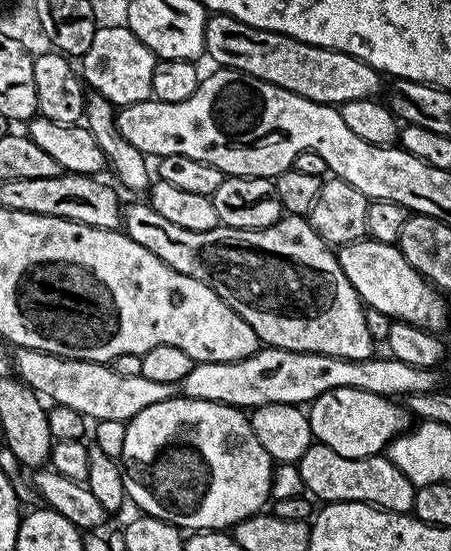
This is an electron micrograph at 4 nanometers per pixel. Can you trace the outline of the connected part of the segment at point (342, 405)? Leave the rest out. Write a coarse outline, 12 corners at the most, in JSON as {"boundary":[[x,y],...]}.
{"boundary":[[334,388],[306,413],[313,439],[351,458],[410,426],[399,401]]}

